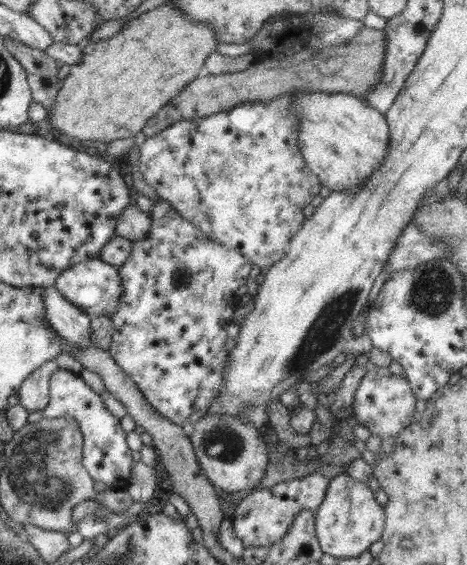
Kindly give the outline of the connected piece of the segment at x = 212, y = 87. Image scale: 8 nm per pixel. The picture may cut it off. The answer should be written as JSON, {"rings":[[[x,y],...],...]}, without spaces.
{"rings":[[[363,27],[351,42],[335,48],[303,49],[284,61],[271,58],[260,60],[241,72],[223,75],[203,73],[187,83],[182,91],[164,104],[142,128],[147,137],[159,134],[165,127],[177,122],[203,119],[251,102],[268,102],[280,95],[300,91],[317,91],[329,94],[345,93],[363,98],[368,90],[382,79],[382,68],[387,52],[387,37],[382,30]]]}

